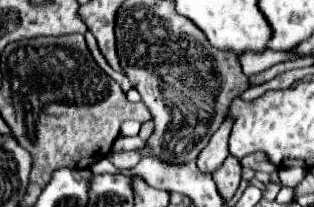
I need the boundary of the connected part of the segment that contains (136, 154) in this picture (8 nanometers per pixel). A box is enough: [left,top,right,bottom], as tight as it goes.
[107,150,141,170]

